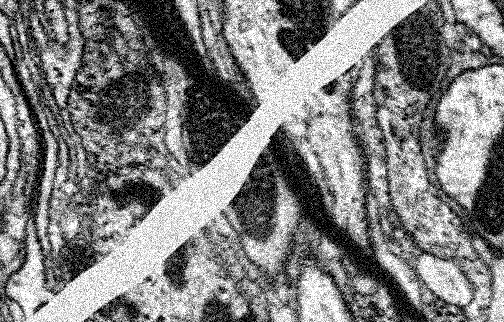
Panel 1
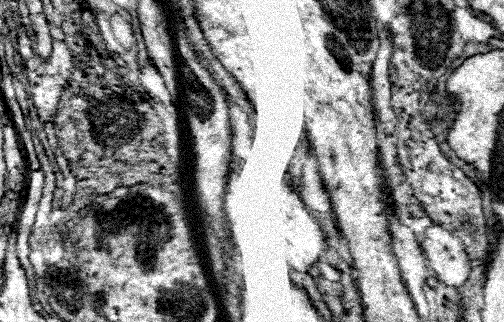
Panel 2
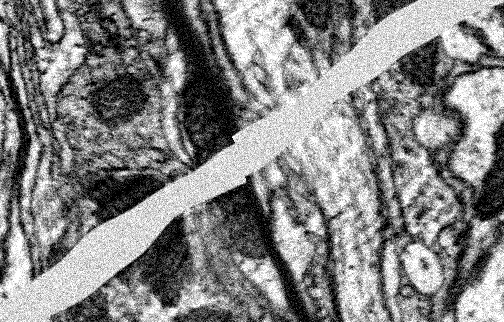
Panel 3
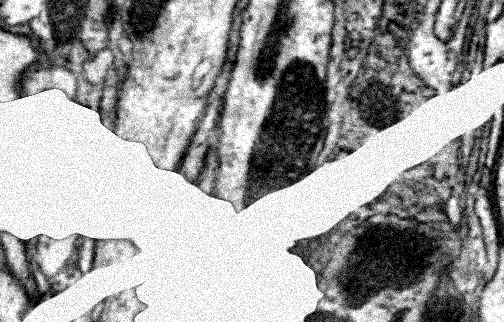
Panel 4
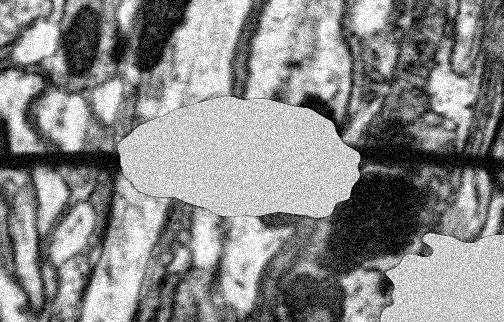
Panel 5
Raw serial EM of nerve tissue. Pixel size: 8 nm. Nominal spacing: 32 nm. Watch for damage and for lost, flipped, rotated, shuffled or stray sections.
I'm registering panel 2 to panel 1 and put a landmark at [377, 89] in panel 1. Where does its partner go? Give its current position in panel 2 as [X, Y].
[391, 70]

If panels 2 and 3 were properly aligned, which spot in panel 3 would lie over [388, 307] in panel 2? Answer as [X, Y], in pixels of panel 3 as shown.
[366, 317]

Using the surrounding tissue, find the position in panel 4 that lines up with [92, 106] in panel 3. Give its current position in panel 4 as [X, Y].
[400, 112]

